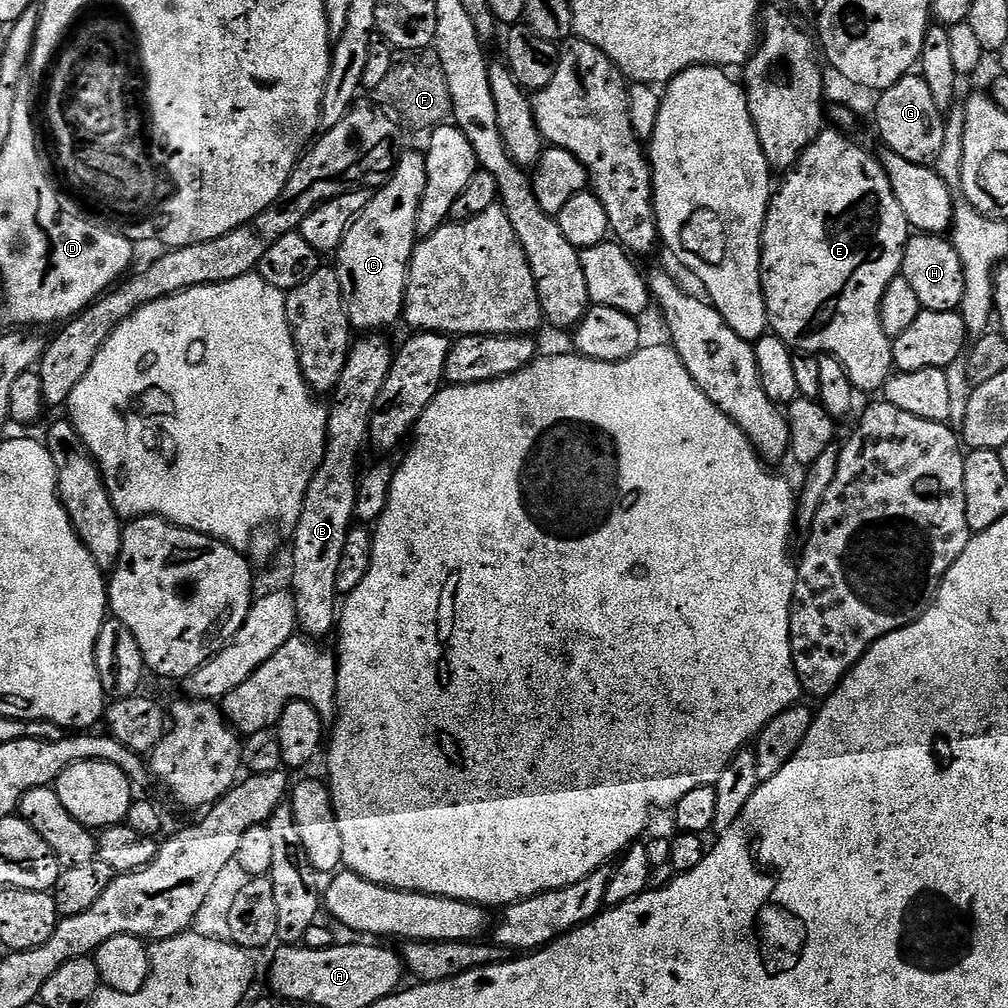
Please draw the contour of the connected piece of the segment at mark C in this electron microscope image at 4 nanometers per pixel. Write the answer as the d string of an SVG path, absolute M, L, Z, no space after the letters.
M424 152L399 153L396 168L382 187L371 193L366 210L350 225L334 253L334 267L340 285L348 322L360 334L376 334L380 328L388 328L401 319L404 310L404 292L408 289L408 264L412 261L412 249L418 243L416 215L418 202L422 202L422 190L426 190L426 162Z

